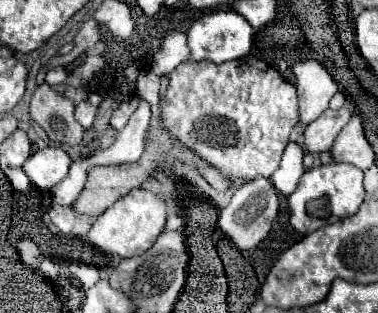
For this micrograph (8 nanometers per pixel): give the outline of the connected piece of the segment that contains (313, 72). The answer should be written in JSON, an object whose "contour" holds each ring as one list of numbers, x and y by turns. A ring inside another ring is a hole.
{"contour":[[317,61,295,63,293,73,297,77,299,123,307,125,329,107,331,97,337,93,337,83]]}

